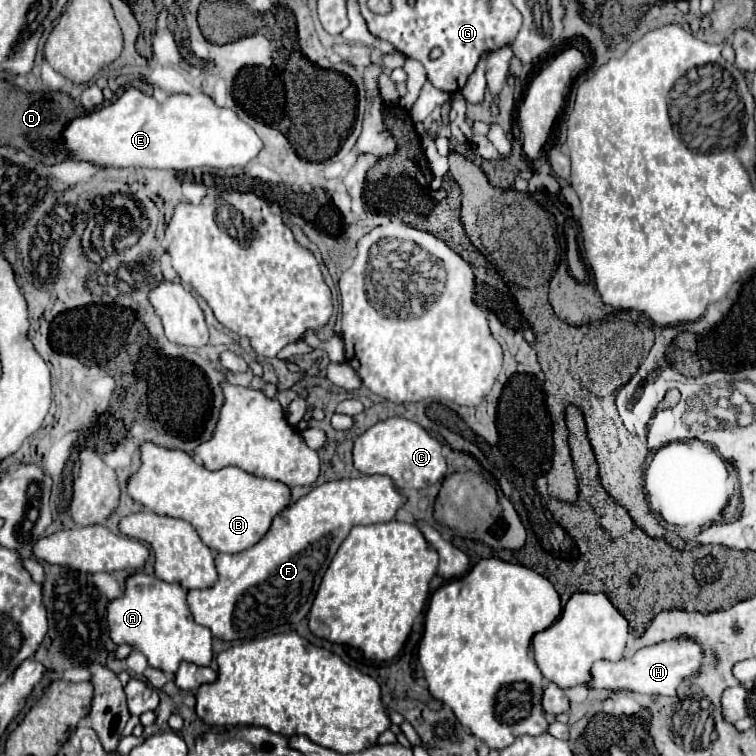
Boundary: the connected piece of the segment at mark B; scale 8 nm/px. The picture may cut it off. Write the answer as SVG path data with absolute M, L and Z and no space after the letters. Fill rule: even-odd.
M144 440L140 468L128 478L128 496L146 510L182 518L192 524L200 540L216 552L242 552L254 546L270 528L272 518L290 502L290 488L282 482L258 478L240 468L208 470L184 450Z

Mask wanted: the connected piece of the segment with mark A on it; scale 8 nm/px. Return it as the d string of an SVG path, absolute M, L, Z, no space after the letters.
M144 572L128 576L122 596L108 602L108 628L116 646L128 644L134 652L146 656L148 666L168 676L176 674L180 662L208 666L212 660L212 634L192 620L186 606L186 590L180 584L168 584Z

